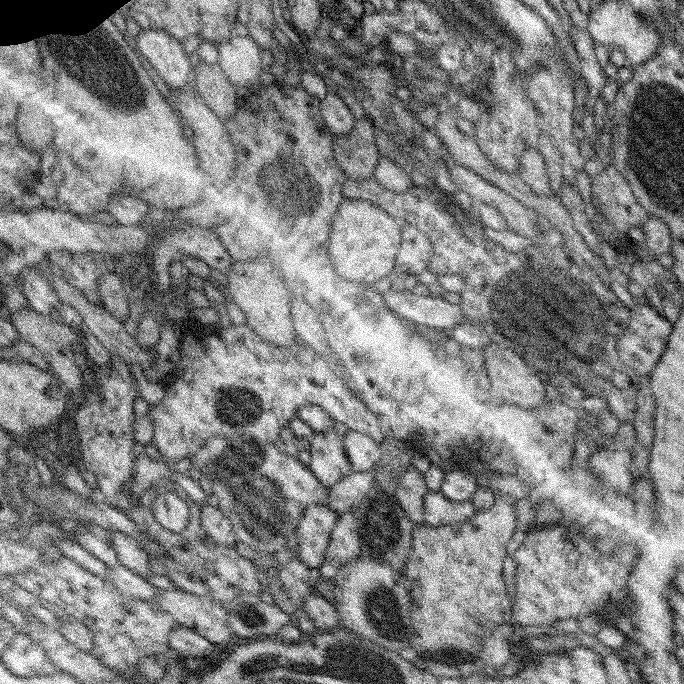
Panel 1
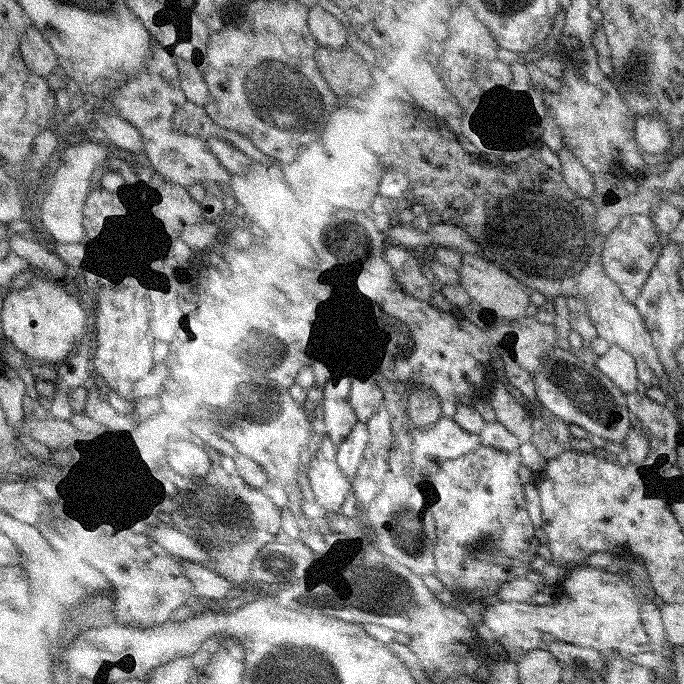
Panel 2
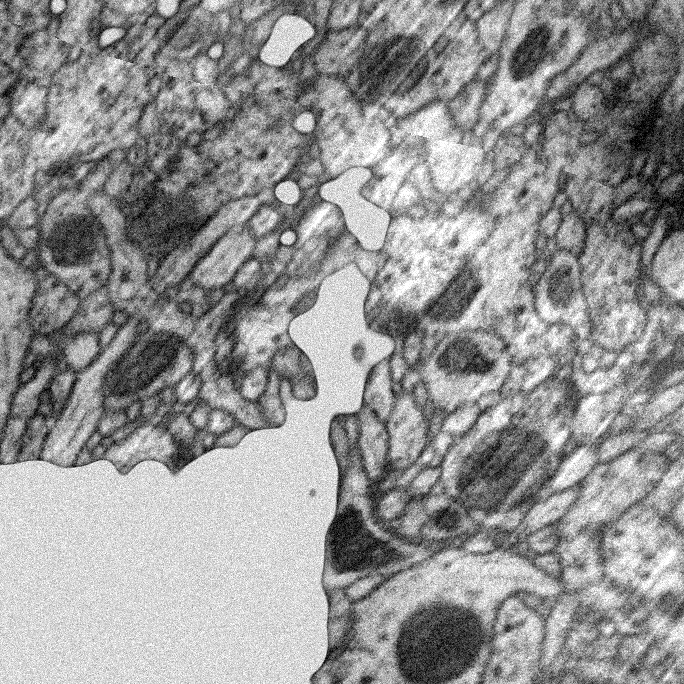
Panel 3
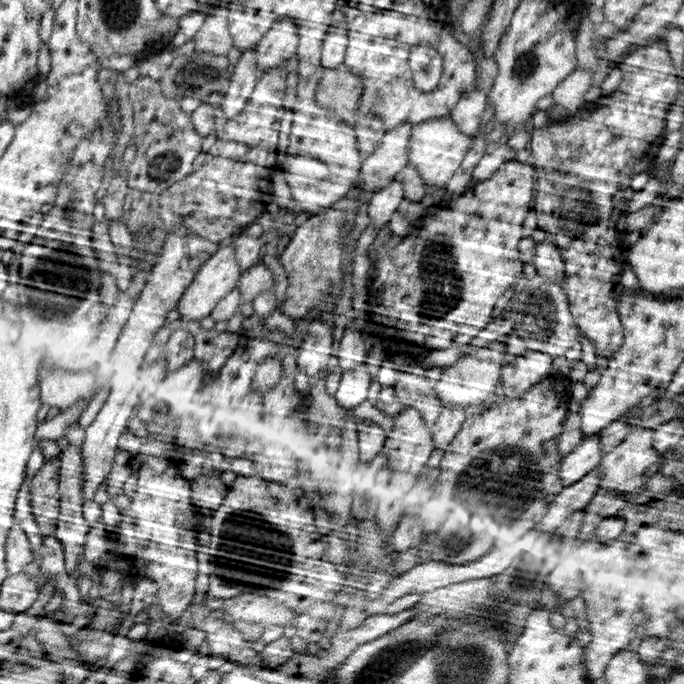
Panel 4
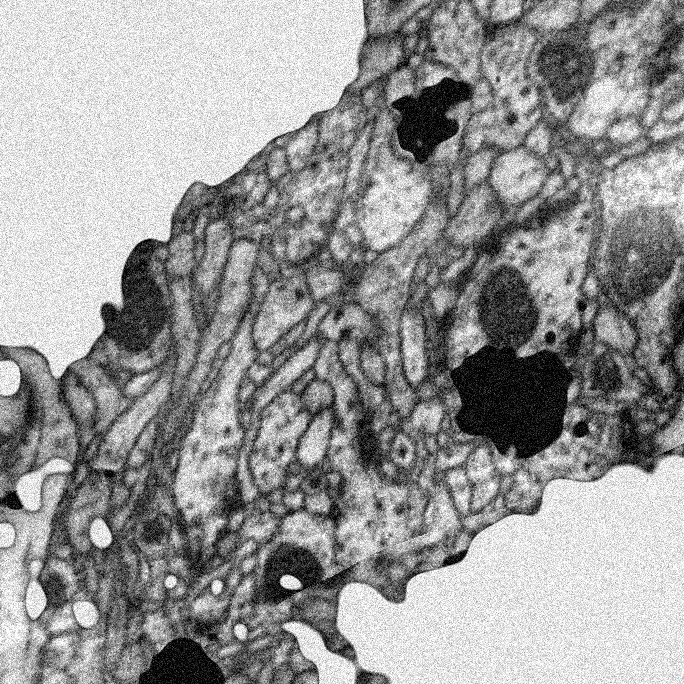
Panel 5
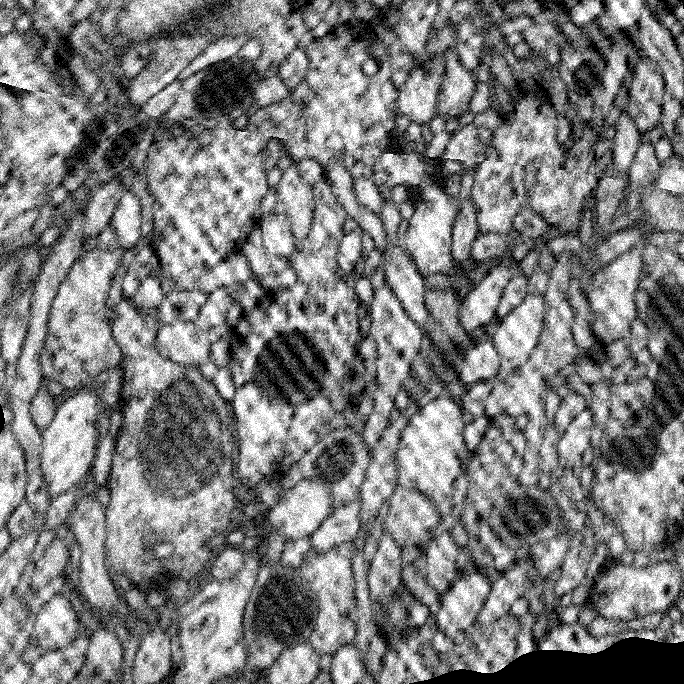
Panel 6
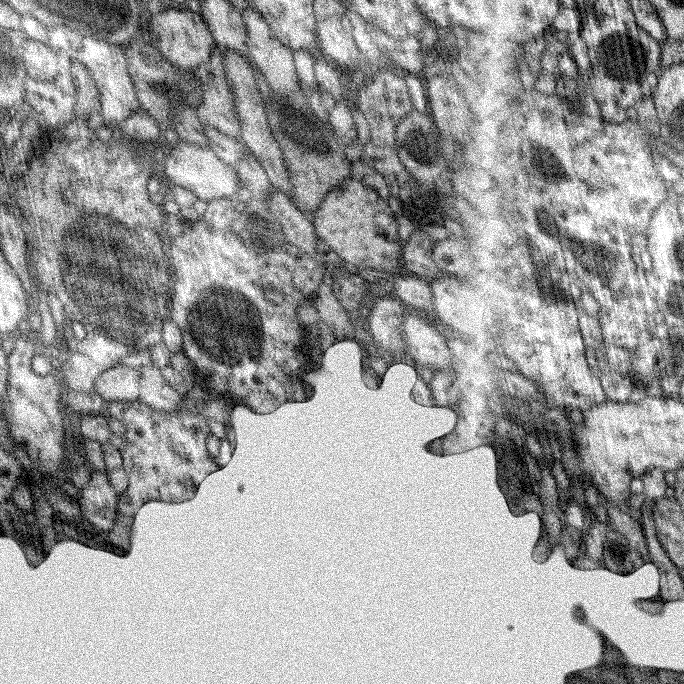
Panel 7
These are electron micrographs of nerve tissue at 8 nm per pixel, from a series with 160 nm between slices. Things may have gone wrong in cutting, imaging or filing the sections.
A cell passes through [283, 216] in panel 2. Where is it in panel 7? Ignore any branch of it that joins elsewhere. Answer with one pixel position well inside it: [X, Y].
[196, 168]

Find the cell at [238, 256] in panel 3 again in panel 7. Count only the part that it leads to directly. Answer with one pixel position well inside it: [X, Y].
[457, 305]

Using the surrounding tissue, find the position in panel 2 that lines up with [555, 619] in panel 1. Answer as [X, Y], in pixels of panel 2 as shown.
[582, 547]

